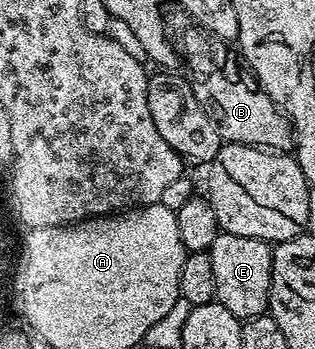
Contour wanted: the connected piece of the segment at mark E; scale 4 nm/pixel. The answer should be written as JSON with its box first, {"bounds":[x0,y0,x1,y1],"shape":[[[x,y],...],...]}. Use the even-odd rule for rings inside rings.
{"bounds":[209,233,272,321],"shape":[[[220,233],[212,241],[209,249],[212,261],[212,277],[216,279],[214,298],[239,319],[245,321],[265,315],[270,302],[270,273],[272,267],[272,247],[265,239],[240,237]]]}

